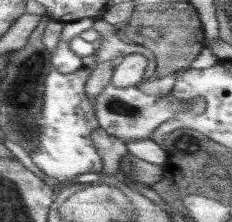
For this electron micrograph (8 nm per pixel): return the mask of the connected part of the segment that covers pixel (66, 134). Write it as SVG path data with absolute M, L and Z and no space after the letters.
M81 68L75 73L64 75L54 69L45 79L42 110L36 116L36 127L42 131L42 134L38 136L40 144L29 155L32 163L38 166L46 176L52 177L55 183L67 183L67 181L74 181L80 174L97 173L102 170L102 159L100 159L100 155L96 151L96 144L92 143L92 135L90 135L90 132L98 130L100 125L95 109L85 94L85 85L91 73L92 71Z

